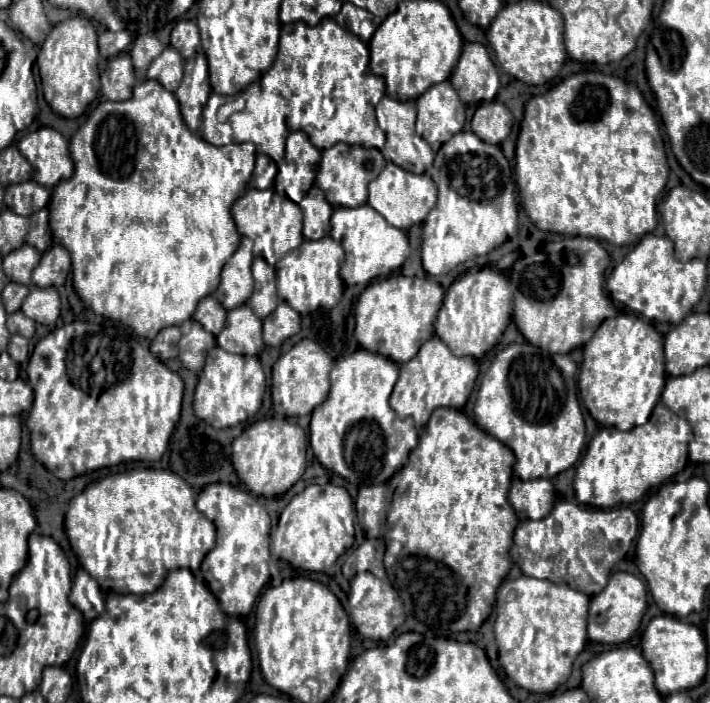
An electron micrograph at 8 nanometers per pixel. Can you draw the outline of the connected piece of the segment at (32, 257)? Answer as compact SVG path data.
M23 245L21 249L11 251L3 259L3 271L9 277L9 281L31 285L31 275L33 275L33 269L39 265L39 259L41 259L41 253L35 247Z

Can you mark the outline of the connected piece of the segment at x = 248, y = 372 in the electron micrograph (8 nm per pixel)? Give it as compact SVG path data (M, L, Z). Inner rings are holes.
M213 347L207 353L207 363L203 367L203 373L199 375L199 383L195 389L195 415L215 429L235 427L259 411L265 387L265 373L257 357L233 355L221 347Z

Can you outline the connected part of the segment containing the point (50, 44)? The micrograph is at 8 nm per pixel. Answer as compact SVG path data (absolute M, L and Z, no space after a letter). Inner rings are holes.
M71 17L63 23L57 23L49 37L45 39L37 65L41 75L41 85L45 77L45 99L51 105L51 109L67 119L79 117L87 105L97 97L99 93L99 71L98 71L98 43L97 31L85 17Z

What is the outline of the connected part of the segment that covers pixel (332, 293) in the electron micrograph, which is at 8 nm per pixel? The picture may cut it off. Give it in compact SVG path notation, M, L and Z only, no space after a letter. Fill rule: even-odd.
M329 235L321 241L303 241L295 251L287 253L277 261L277 295L281 301L289 303L301 315L313 313L317 309L331 309L339 303L343 295L343 281L339 269L345 261L345 253L337 241Z

